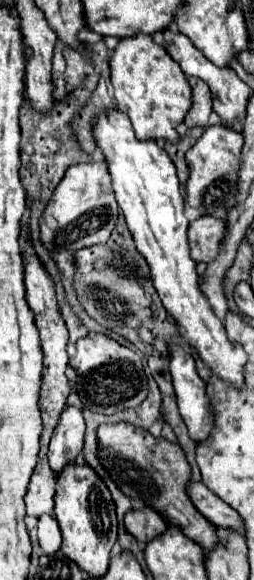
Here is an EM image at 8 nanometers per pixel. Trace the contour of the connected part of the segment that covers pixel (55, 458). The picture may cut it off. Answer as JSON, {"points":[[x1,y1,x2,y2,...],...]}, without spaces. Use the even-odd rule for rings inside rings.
{"points":[[75,406,65,408,51,436,47,452,53,474,59,474,65,468,65,464,77,462,77,456,83,450,83,436,85,436,85,420,81,416,81,408]]}

